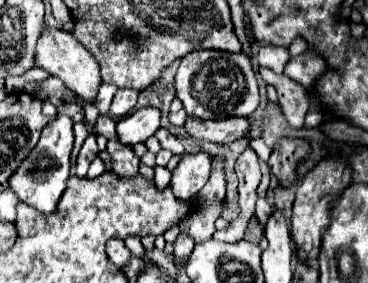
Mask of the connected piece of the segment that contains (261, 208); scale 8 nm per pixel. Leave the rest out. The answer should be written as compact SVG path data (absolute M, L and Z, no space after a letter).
M258 198L255 206L255 215L261 224L265 224L265 220L271 216L271 204L265 198Z

